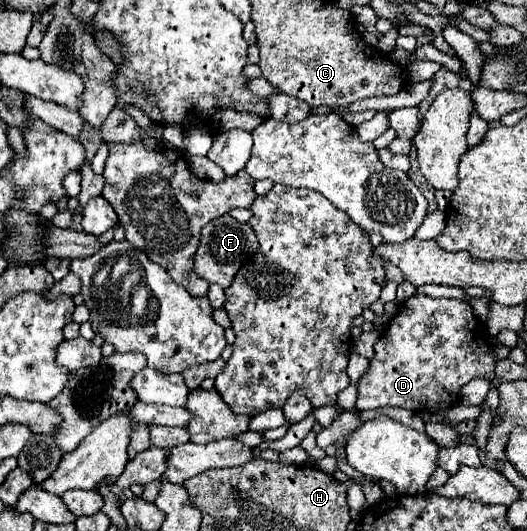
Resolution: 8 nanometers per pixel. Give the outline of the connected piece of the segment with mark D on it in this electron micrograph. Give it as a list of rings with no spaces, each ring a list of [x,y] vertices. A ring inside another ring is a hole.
[[[414,294],[404,304],[400,304],[396,316],[390,318],[384,338],[380,338],[374,344],[376,356],[370,360],[368,370],[358,380],[358,410],[374,410],[382,406],[400,406],[412,412],[432,412],[432,410],[446,410],[452,408],[458,398],[464,384],[468,384],[474,378],[486,378],[494,380],[496,372],[496,354],[490,348],[490,342],[486,340],[486,328],[484,324],[474,316],[470,304],[462,300],[450,300],[450,298],[428,298]]]

